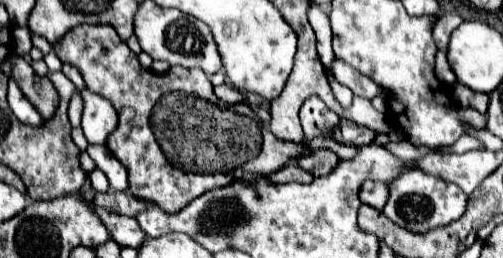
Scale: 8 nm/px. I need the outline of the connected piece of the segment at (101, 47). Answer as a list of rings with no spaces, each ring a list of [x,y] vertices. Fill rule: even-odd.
[[[82,25],[72,31],[68,31],[56,45],[56,55],[62,63],[72,63],[80,69],[88,89],[104,99],[108,99],[116,113],[118,113],[118,129],[108,137],[106,145],[116,155],[120,163],[126,165],[130,175],[130,191],[138,199],[152,201],[160,205],[168,213],[176,213],[184,209],[194,197],[200,197],[202,193],[218,187],[218,175],[190,175],[190,193],[184,195],[176,187],[176,179],[182,175],[180,169],[172,167],[168,159],[164,157],[160,145],[154,139],[154,133],[150,129],[150,111],[154,103],[160,99],[160,95],[168,91],[184,91],[197,97],[215,101],[213,86],[208,77],[200,69],[185,69],[172,67],[164,75],[158,75],[150,69],[144,69],[138,61],[138,55],[130,51],[130,47],[118,37],[114,27],[110,25]]]

